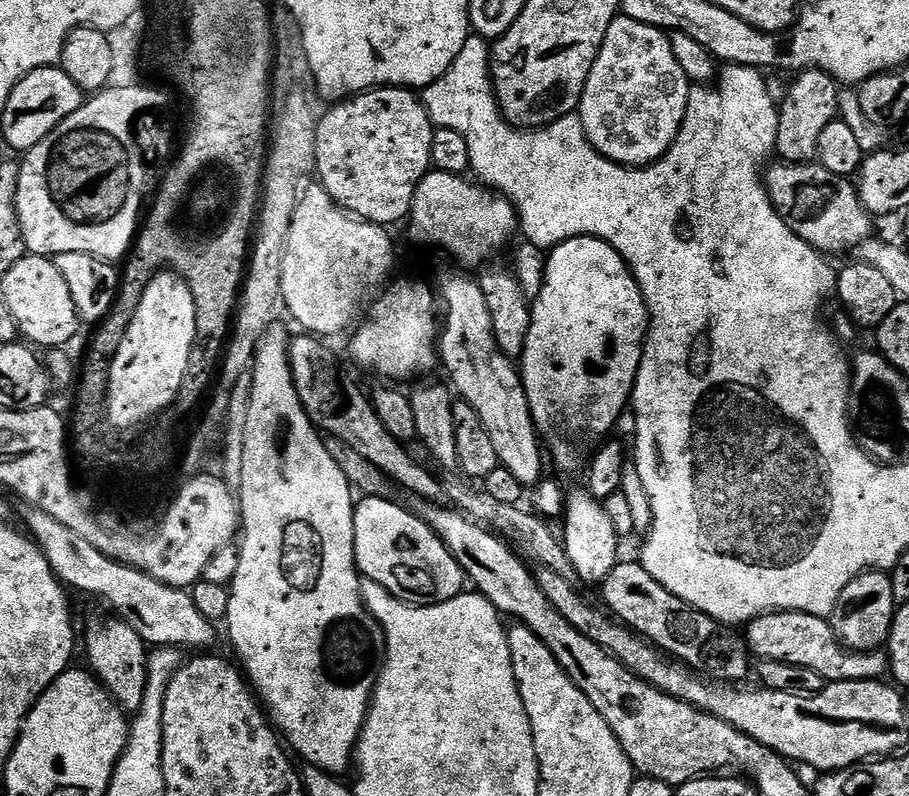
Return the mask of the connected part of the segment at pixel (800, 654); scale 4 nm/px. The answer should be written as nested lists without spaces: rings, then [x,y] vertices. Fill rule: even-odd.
[[[765,612],[746,625],[749,653],[760,660],[777,660],[802,666],[822,674],[825,682],[838,680],[880,680],[890,672],[887,651],[850,652],[834,634],[831,623],[823,616],[805,612]]]

